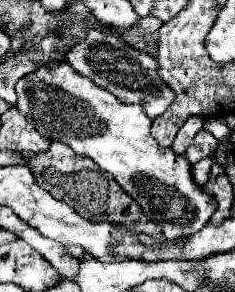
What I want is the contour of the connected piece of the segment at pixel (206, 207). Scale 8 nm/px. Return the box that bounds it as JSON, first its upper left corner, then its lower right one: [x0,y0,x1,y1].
[17,61,215,239]

